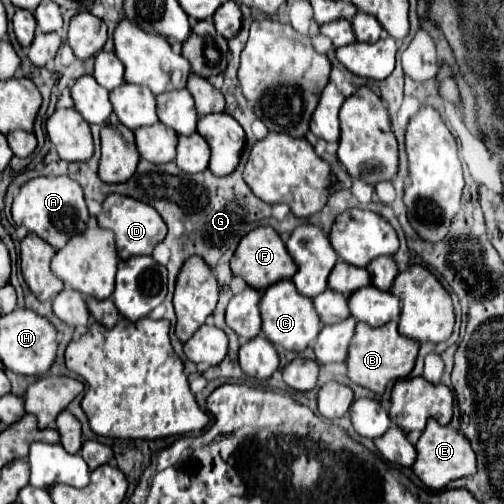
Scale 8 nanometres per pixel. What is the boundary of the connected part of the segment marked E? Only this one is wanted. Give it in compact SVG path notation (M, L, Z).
M431 418L431 422L427 422L427 428L423 430L415 448L417 448L417 458L411 468L433 490L441 490L449 482L469 476L477 470L475 452L469 444L469 440L463 434L459 434L457 430L451 430L449 426L441 426L439 422L435 422L435 418Z

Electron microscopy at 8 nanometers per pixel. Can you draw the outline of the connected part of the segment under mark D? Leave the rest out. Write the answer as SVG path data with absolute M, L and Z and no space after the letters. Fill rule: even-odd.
M111 194L105 198L103 212L97 216L97 220L99 220L101 228L115 232L117 252L119 252L119 258L123 258L123 260L131 258L131 256L139 256L139 254L151 254L153 248L167 234L167 226L163 222L163 218L159 218L157 210L153 210L151 206L147 206L135 198L127 198L121 194Z

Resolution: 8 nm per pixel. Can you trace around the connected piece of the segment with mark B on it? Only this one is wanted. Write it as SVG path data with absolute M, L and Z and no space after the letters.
M357 322L355 338L349 346L349 378L351 382L373 390L375 394L383 394L385 386L397 378L407 378L415 366L415 358L419 352L419 342L411 338L403 338L397 332L397 322L387 322L387 326L371 328L365 322Z

